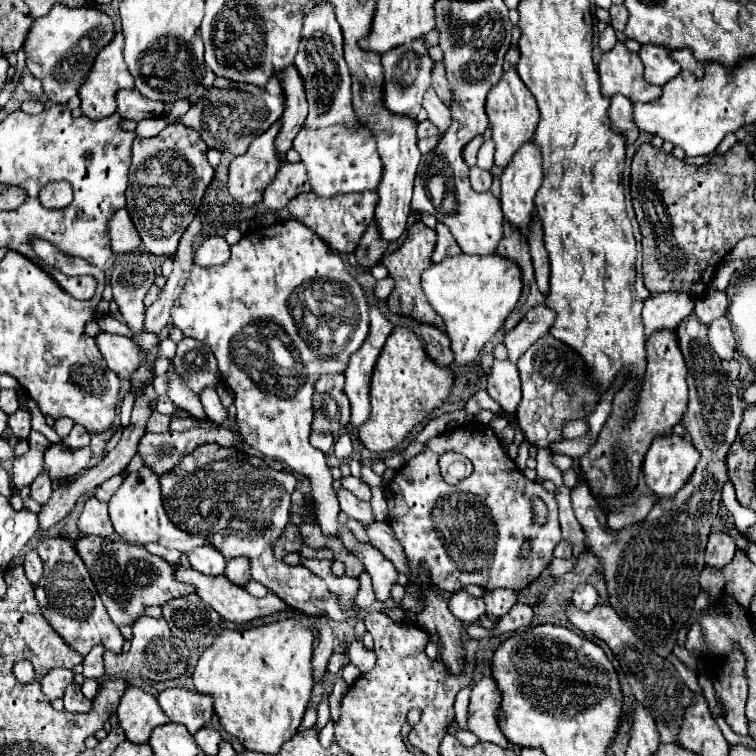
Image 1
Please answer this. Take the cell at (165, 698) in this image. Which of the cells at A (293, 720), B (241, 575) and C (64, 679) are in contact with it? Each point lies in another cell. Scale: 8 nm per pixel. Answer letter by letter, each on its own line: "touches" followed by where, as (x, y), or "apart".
A: touches (207, 695)
B: apart
C: apart

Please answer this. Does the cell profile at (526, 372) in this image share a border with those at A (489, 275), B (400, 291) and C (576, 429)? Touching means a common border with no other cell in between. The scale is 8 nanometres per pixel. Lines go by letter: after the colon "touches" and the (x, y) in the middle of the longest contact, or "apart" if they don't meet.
A: apart
B: apart
C: touches (568, 421)

